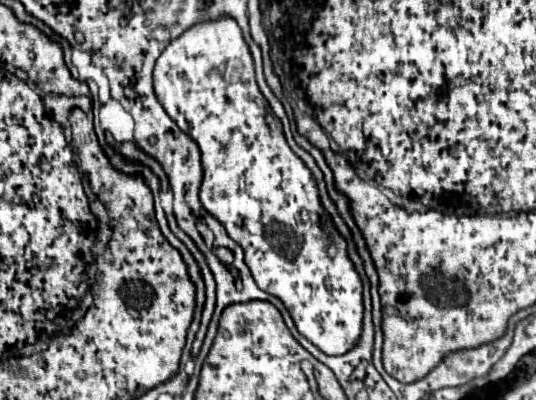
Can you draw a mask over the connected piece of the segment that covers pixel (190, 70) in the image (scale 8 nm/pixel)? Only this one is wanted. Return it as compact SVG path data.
M230 17L202 21L184 31L162 51L154 67L154 91L166 113L188 133L202 153L200 203L216 217L228 235L244 249L244 261L260 289L276 295L290 311L296 329L328 355L340 355L356 345L362 325L362 281L346 251L328 253L330 239L320 227L318 213L324 213L316 183L306 165L288 147L280 119L264 101L256 79L252 55Z

